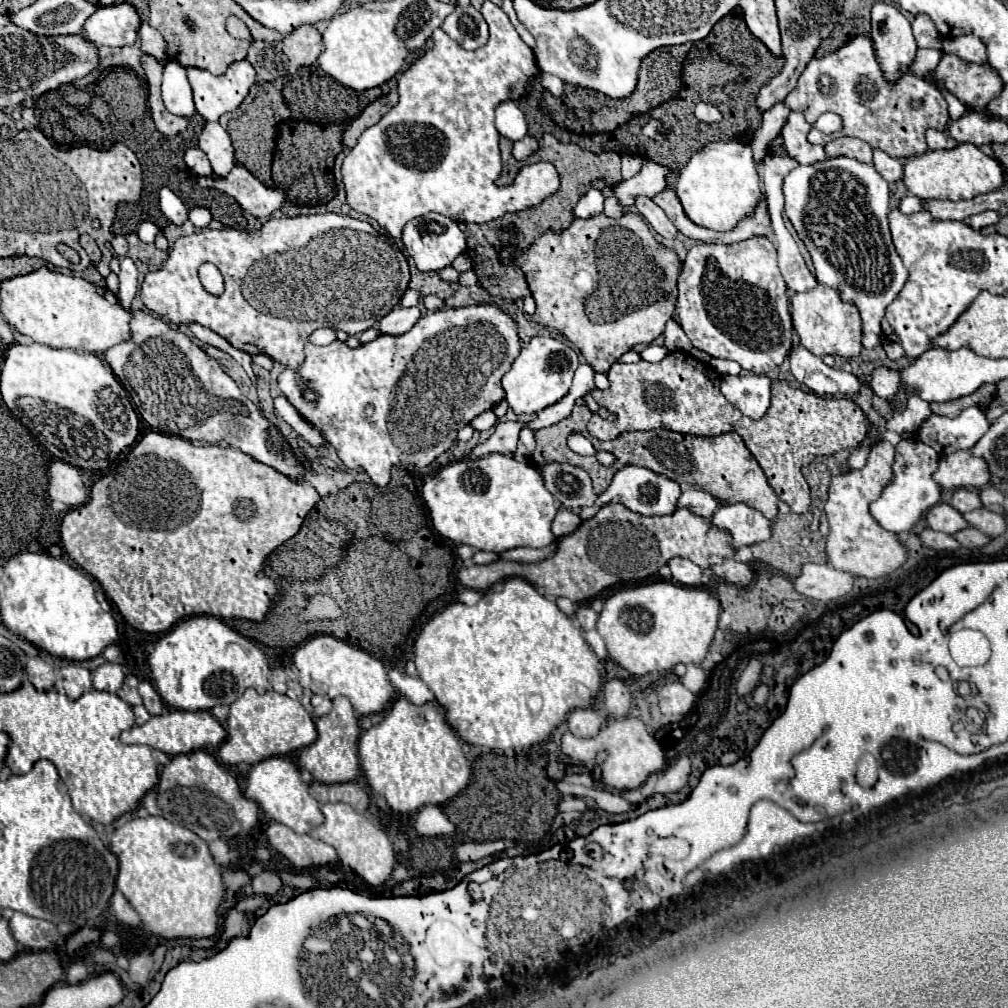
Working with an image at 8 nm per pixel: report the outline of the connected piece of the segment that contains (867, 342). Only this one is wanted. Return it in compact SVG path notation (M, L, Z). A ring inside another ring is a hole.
M835 157L835 159L825 159L823 163L817 165L799 165L797 169L793 169L785 177L783 193L785 193L785 213L811 253L817 281L829 285L839 293L841 301L853 303L859 309L859 315L863 319L863 347L875 349L877 345L881 345L883 339L881 331L883 313L907 283L907 269L893 247L887 225L887 205L891 195L889 183L883 181L883 177L879 177L873 165L865 165L849 157Z

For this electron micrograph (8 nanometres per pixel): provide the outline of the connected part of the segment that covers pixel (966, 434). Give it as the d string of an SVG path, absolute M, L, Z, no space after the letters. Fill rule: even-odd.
M981 407L963 409L955 419L931 415L917 433L917 439L931 445L943 455L955 453L957 449L971 449L989 429L987 415Z

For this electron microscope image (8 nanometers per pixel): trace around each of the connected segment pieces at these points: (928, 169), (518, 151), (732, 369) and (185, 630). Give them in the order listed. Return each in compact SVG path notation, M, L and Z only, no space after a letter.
M963 143L951 151L931 151L929 149L923 155L907 159L903 181L907 189L919 199L961 201L961 199L973 199L977 195L997 191L1003 185L1005 175L997 159L987 157L979 147L971 143Z
M526 135L522 140L514 143L512 155L518 161L524 161L531 156L539 147L539 142L535 137Z
M711 359L709 365L721 373L721 375L739 375L741 373L741 365L735 361L727 361L727 359Z
M193 615L169 629L149 655L149 667L161 699L183 711L231 705L249 687L259 693L269 691L269 665L263 651L211 615Z

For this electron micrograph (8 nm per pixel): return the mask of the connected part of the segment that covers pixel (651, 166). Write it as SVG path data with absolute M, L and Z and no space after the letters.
M651 159L645 161L639 175L635 175L629 181L623 181L613 187L613 193L623 209L629 209L635 205L637 197L655 197L665 189L665 175L669 173L669 167L663 167Z

